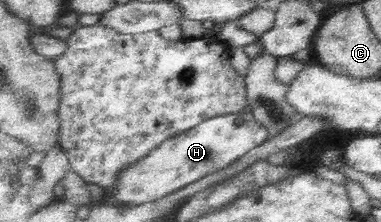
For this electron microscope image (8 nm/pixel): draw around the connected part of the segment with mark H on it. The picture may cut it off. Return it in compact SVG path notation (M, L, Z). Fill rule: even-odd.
M241 111L210 118L195 128L168 138L149 155L124 168L119 173L114 191L107 195L113 196L112 206L140 205L162 199L229 166L269 138L268 130L251 113Z

